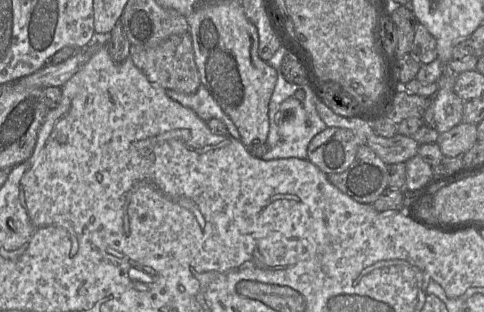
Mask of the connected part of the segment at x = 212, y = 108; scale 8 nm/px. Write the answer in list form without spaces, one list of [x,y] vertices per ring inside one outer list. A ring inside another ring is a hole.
[[[201,84],[193,94],[185,94],[170,89],[166,89],[166,94],[172,100],[193,110],[205,122],[213,118],[223,121],[228,128],[229,134],[235,139],[241,140],[241,135],[236,125],[204,85]]]

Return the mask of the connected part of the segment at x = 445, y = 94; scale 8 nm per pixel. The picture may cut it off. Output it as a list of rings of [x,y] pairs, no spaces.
[[[439,89],[429,99],[429,106],[424,112],[423,123],[444,133],[462,122],[464,101],[453,89]]]

